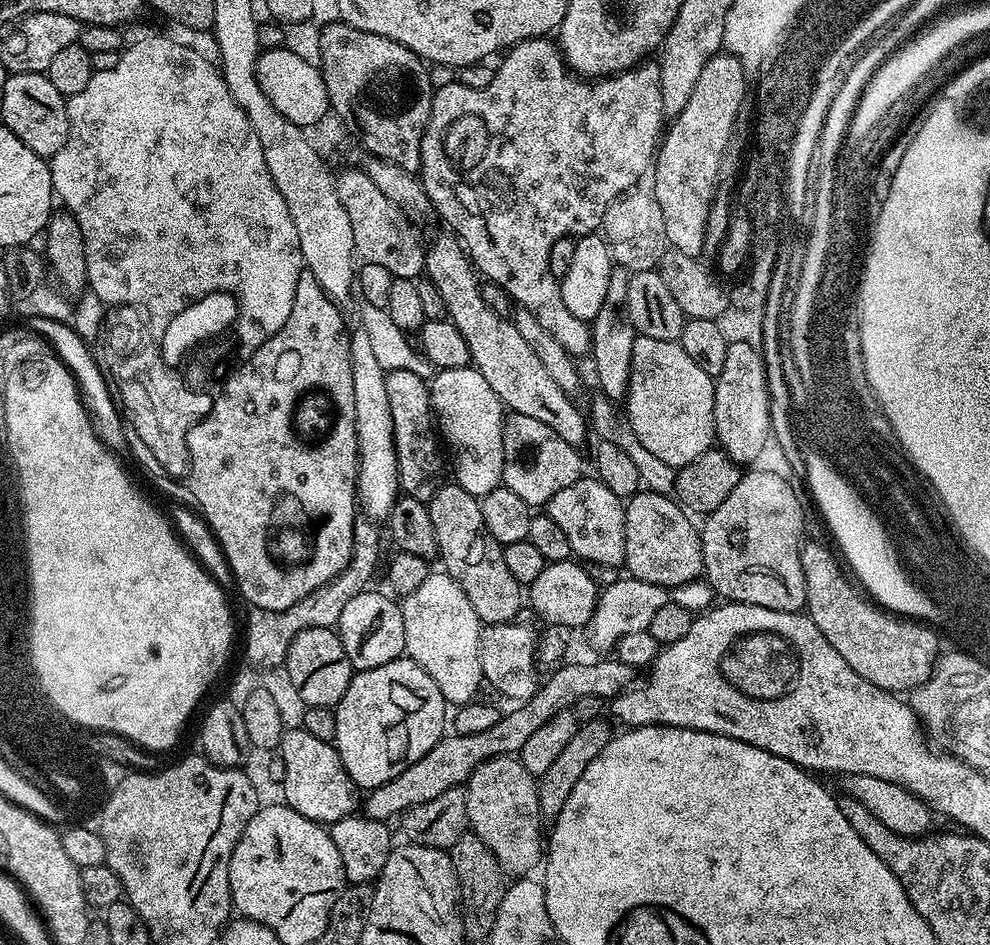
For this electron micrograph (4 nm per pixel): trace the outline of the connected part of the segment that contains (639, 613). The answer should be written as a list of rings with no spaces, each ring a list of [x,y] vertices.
[[[622,576],[617,582],[599,593],[595,612],[586,626],[586,633],[588,632],[588,638],[596,649],[611,651],[626,634],[647,630],[659,607],[673,603],[685,606],[693,612],[702,612],[711,607],[713,600],[712,588],[703,579],[692,580],[682,586],[666,589],[650,582],[642,582],[641,579]]]

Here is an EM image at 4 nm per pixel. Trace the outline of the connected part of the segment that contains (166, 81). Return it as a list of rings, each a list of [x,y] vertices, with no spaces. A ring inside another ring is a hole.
[[[168,34],[144,36],[141,40],[136,40],[131,44],[132,41],[120,52],[118,62],[111,70],[93,72],[89,84],[79,94],[67,97],[68,140],[65,142],[64,148],[58,150],[58,154],[54,154],[50,158],[52,190],[55,199],[59,203],[61,200],[64,203],[61,205],[76,219],[78,227],[82,229],[82,238],[86,242],[88,288],[105,306],[115,306],[127,301],[144,301],[144,308],[157,307],[165,309],[166,312],[180,308],[180,305],[188,300],[188,296],[198,296],[200,292],[208,292],[208,288],[232,288],[232,292],[236,292],[236,296],[240,296],[240,308],[244,308],[244,320],[240,320],[240,324],[244,324],[244,348],[256,348],[256,344],[260,344],[260,340],[264,340],[264,336],[272,336],[272,332],[276,332],[276,328],[280,328],[280,324],[284,324],[284,316],[288,316],[288,304],[293,304],[294,290],[298,288],[298,278],[306,271],[302,258],[302,246],[298,246],[298,229],[294,226],[294,218],[290,218],[290,210],[286,210],[286,198],[282,198],[282,194],[278,194],[278,186],[274,186],[274,178],[270,178],[270,170],[266,170],[266,158],[262,158],[262,142],[258,142],[258,134],[254,134],[254,126],[250,126],[242,106],[238,106],[238,102],[234,102],[219,67],[205,53],[195,52],[185,46],[178,46],[177,43],[171,41]]]

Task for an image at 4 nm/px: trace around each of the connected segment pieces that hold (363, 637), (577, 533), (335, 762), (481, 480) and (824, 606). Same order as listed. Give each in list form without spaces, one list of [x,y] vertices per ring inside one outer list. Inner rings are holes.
[[[369,590],[358,594],[358,598],[353,598],[342,609],[338,635],[346,650],[346,658],[350,658],[356,672],[386,666],[386,662],[394,662],[405,655],[406,630],[402,626],[402,607],[391,595],[388,596]]]
[[[582,478],[571,486],[558,490],[546,505],[546,514],[558,522],[570,541],[573,557],[581,561],[605,563],[606,566],[623,565],[626,554],[626,530],[624,529],[624,505],[621,497],[615,496],[602,481]]]
[[[302,726],[289,727],[280,740],[278,758],[286,766],[286,778],[282,785],[283,803],[298,810],[298,814],[310,818],[315,824],[330,826],[357,811],[358,789],[352,783],[346,766],[342,766],[335,743],[314,738],[314,734]]]
[[[475,366],[439,370],[430,380],[428,393],[439,435],[447,447],[448,444],[452,447],[450,464],[456,467],[455,483],[477,498],[501,487],[504,469],[502,430],[506,409],[498,394],[494,394],[490,382],[482,378]]]
[[[805,543],[800,549],[808,595],[806,615],[822,630],[830,646],[850,662],[850,670],[862,674],[866,682],[893,694],[904,694],[926,683],[942,652],[941,637],[915,619],[899,620],[899,615],[885,611],[862,594],[852,580],[853,585],[844,577],[841,561],[833,552],[824,544]]]

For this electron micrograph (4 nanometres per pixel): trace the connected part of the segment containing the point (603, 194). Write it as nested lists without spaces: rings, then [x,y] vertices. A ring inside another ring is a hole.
[[[541,38],[538,40],[523,40],[520,44],[513,44],[507,49],[503,57],[500,68],[493,71],[492,80],[481,88],[471,88],[459,82],[444,84],[435,89],[432,97],[432,113],[428,119],[428,125],[422,138],[422,158],[420,159],[419,179],[424,186],[424,193],[428,196],[428,203],[436,212],[449,224],[451,231],[455,233],[461,244],[464,245],[465,252],[468,253],[469,260],[472,261],[477,273],[485,281],[497,284],[506,294],[510,294],[512,301],[521,304],[534,318],[538,318],[542,330],[548,331],[561,344],[566,346],[566,350],[573,358],[580,358],[580,355],[587,353],[592,347],[592,330],[589,321],[577,318],[570,314],[566,302],[562,302],[562,290],[557,276],[550,274],[548,263],[550,262],[550,246],[558,242],[558,238],[563,236],[581,237],[595,233],[603,225],[604,215],[611,202],[622,195],[635,189],[640,179],[653,167],[654,157],[657,147],[661,142],[662,133],[666,128],[666,117],[662,110],[662,82],[660,81],[660,66],[656,62],[641,62],[635,68],[627,68],[625,72],[618,72],[614,76],[603,78],[581,78],[572,71],[564,62],[564,54],[560,51],[557,41],[552,38]],[[472,114],[480,114],[486,118],[486,140],[484,140],[484,152],[482,152],[482,166],[476,166],[468,174],[460,174],[460,158],[458,158],[458,146],[454,144],[456,138],[456,122],[462,120],[472,120]]]

